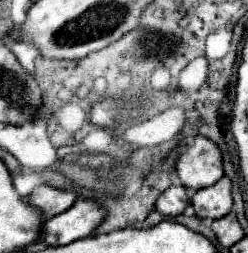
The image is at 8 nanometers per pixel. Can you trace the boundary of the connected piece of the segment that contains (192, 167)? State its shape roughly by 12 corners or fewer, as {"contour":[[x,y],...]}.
{"contour":[[198,135],[178,157],[176,173],[188,189],[224,175],[220,147]]}

